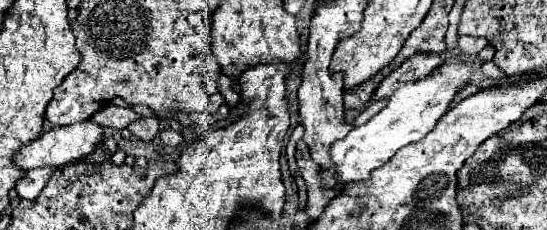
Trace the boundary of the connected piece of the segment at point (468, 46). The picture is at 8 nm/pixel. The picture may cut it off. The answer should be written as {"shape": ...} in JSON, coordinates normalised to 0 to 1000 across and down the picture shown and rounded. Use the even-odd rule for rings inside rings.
{"shape":[[[837,161],[837,204],[845,222],[845,239],[870,239],[878,230],[896,178],[888,161]]]}

